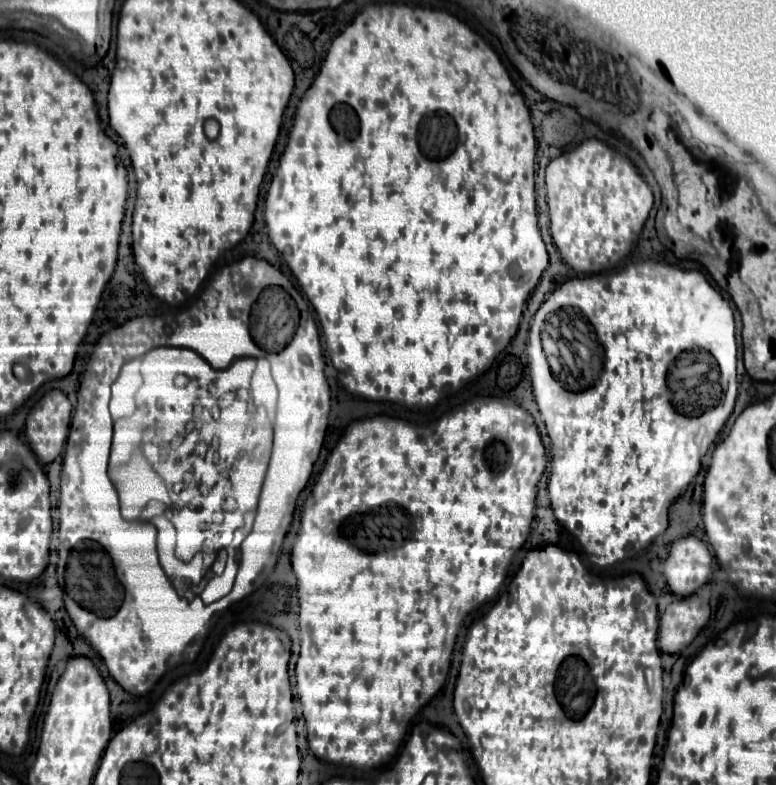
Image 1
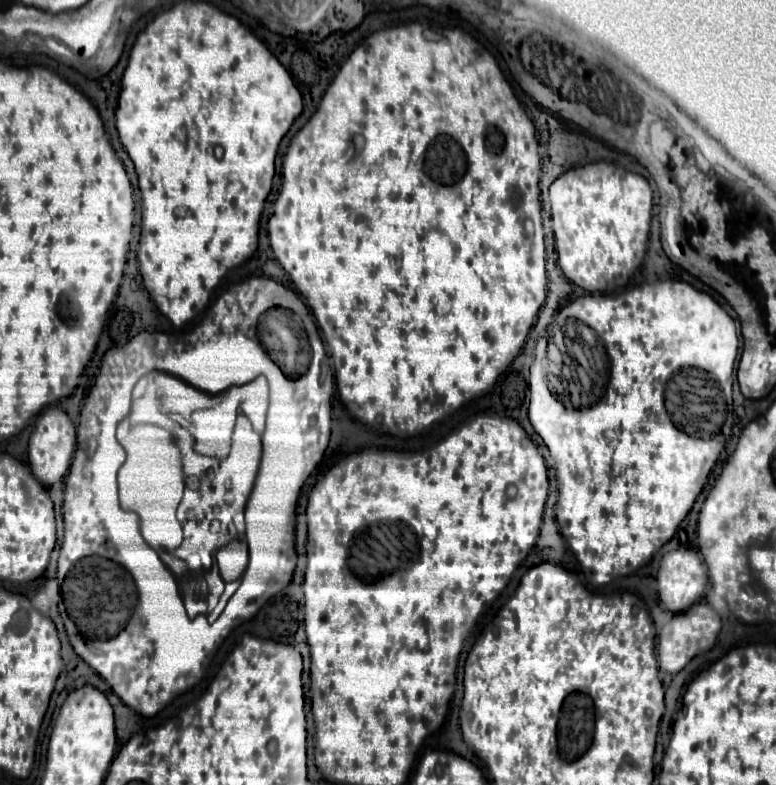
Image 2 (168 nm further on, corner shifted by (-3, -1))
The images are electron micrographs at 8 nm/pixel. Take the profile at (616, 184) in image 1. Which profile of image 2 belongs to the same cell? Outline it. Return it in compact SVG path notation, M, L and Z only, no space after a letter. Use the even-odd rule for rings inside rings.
M609 162L585 164L577 170L567 170L549 188L551 220L555 232L557 262L563 274L587 292L613 292L629 282L633 272L641 266L651 228L653 192L649 182L635 172Z

